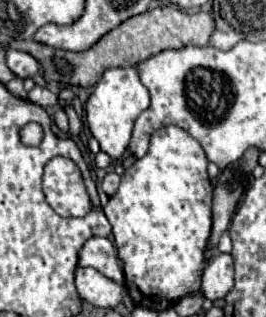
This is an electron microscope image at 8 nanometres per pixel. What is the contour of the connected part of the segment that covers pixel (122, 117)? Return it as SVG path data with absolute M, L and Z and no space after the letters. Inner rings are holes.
M117 67L117 69L107 69L101 77L101 81L95 85L91 97L85 103L85 113L87 113L87 127L91 135L99 141L101 151L107 153L113 159L119 159L131 139L133 123L149 107L149 91L141 83L139 73L135 67Z

